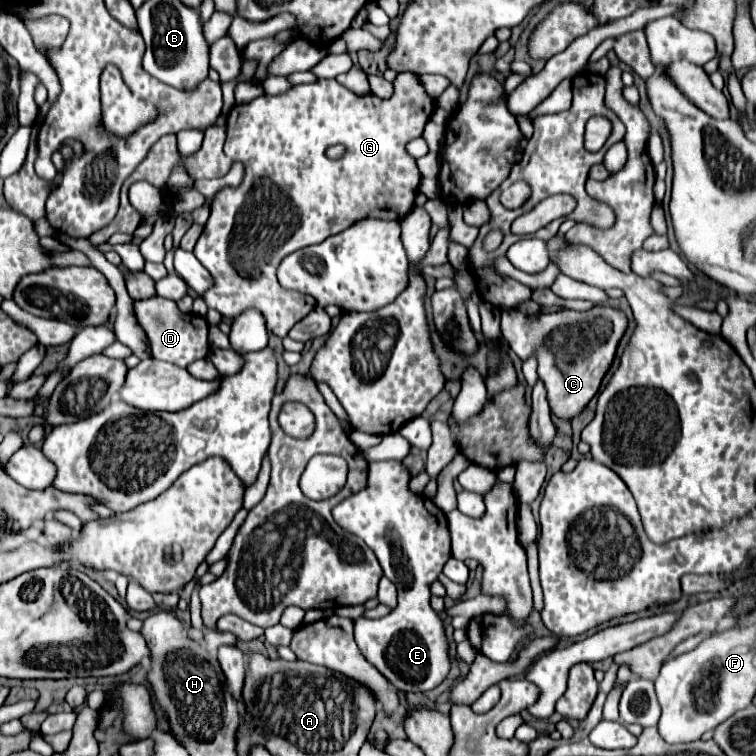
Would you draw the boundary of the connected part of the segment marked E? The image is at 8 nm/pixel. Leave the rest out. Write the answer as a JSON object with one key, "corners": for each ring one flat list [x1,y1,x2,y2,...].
{"corners":[[380,460,370,462,366,488,356,492,354,496,340,502,334,510,334,522,348,530,354,536,360,536,376,554,384,576,394,582,398,588,398,606,380,620,354,620,354,640,372,666,380,670,380,674,402,692,428,692,436,688,450,672,450,656,448,656,448,638,442,626,442,618,430,606,430,584,440,576,444,564,450,558,450,534,444,512,422,494,410,490,410,470,398,460]]}

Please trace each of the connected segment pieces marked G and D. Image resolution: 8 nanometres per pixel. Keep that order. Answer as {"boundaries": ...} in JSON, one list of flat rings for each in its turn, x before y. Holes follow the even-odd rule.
{"boundaries":[[[400,72,396,76,394,94,388,100,374,94,358,96,334,78,320,78,312,84,292,86,278,96,262,94,248,104,236,104,226,118,228,136,224,154,232,162,244,164,244,178,240,186,224,186,214,194,210,220,194,248,194,256,214,278,214,286,204,292,206,306,218,310,224,318,236,318,240,312,256,308,264,314,268,332,284,338,296,322,314,310,316,300,284,290,276,280,278,264,290,252,320,244,364,218,404,218,414,208,422,178,416,160,406,152,406,144,422,136,434,110,436,102,426,94,420,76,412,72],[336,144,344,146,344,156,332,160,326,156,326,150]],[[152,296,148,300,138,300,134,302,136,308,136,318,140,322,140,326,144,328,148,342,150,342,150,354,156,360,164,360,176,366,186,368,190,362,198,360,198,358,206,358,208,354,208,322,198,316,198,314,184,314,178,310,176,302,168,300,168,298,160,298,160,296]]]}

